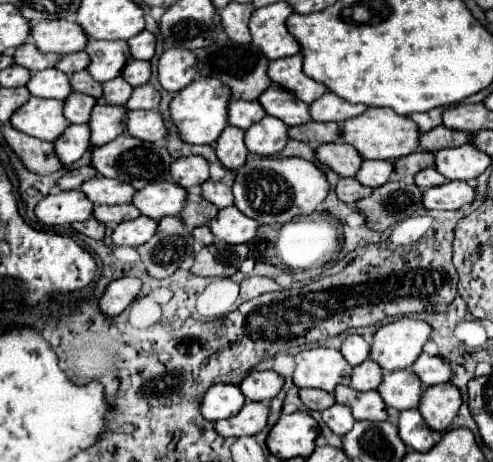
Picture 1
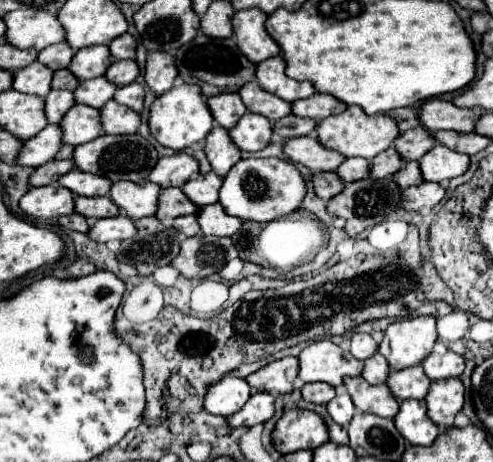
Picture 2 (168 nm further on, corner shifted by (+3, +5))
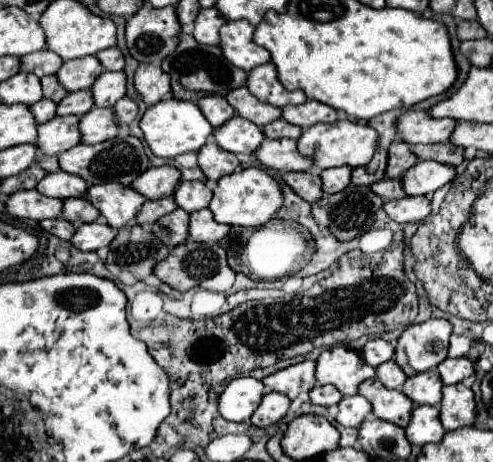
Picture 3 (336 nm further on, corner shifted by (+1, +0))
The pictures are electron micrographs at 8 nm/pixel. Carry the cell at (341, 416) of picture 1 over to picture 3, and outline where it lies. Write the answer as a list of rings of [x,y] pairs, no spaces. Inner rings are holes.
[[[344,396],[338,404],[336,422],[342,426],[359,428],[360,424],[370,416],[368,400],[362,396]]]

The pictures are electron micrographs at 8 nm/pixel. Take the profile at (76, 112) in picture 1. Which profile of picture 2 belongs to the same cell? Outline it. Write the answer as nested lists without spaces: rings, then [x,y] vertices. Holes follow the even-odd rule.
[[[50,91],[44,103],[46,103],[48,123],[58,123],[64,117],[66,109],[74,105],[74,93],[72,91]]]

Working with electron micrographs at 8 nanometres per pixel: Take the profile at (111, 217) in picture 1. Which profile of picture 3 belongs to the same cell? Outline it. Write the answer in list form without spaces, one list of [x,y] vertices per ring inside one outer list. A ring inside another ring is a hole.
[[[86,198],[64,200],[64,218],[68,222],[76,222],[76,224],[96,222],[98,216],[100,216],[100,212],[96,208],[92,208],[92,204],[86,202]]]

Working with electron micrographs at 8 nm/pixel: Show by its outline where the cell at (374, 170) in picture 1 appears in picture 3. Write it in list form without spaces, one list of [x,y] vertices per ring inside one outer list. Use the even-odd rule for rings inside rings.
[[[340,166],[340,168],[322,170],[320,178],[322,178],[324,192],[334,194],[334,192],[342,192],[344,188],[348,188],[350,186],[350,174],[352,174],[352,166]]]

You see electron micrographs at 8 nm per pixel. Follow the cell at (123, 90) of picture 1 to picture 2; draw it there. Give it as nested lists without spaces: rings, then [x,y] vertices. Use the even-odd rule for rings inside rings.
[[[96,77],[88,81],[80,81],[78,89],[74,89],[76,103],[84,103],[100,109],[106,101],[110,101],[116,93],[116,85],[112,85],[106,77]]]

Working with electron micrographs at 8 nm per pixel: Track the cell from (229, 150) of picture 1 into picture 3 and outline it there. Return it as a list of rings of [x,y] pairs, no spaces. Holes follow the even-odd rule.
[[[212,140],[206,146],[202,146],[202,150],[198,150],[198,164],[206,174],[206,178],[214,182],[218,182],[218,178],[226,174],[232,174],[240,166],[236,154],[220,150],[220,146]]]

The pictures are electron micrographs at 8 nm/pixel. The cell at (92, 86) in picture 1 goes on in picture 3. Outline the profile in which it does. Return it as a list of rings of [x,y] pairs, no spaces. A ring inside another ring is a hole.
[[[44,76],[42,78],[42,92],[44,92],[44,98],[50,98],[54,102],[60,102],[60,98],[64,98],[64,94],[68,94],[64,90],[64,86],[60,86],[56,76]]]

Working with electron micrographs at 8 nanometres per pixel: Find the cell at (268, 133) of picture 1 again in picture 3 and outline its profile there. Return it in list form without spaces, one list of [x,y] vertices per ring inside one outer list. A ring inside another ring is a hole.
[[[234,116],[214,132],[214,138],[224,150],[230,150],[234,154],[254,154],[266,136],[256,124]]]

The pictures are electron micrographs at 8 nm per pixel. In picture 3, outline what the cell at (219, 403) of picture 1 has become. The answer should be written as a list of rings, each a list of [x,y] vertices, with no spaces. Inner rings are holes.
[[[234,378],[218,398],[218,412],[230,422],[248,422],[262,400],[264,384],[256,378]]]

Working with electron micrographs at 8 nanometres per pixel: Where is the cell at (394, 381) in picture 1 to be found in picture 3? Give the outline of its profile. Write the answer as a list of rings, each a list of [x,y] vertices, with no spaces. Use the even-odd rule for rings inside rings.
[[[434,370],[410,376],[402,386],[402,392],[414,404],[438,404],[440,402],[440,390],[442,390],[442,382]]]

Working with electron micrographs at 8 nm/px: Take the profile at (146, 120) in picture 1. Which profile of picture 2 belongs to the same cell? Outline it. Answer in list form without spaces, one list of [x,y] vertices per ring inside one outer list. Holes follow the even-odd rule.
[[[108,101],[100,109],[100,125],[102,125],[102,131],[108,135],[136,133],[140,127],[140,115],[132,109],[128,109],[126,105]]]

